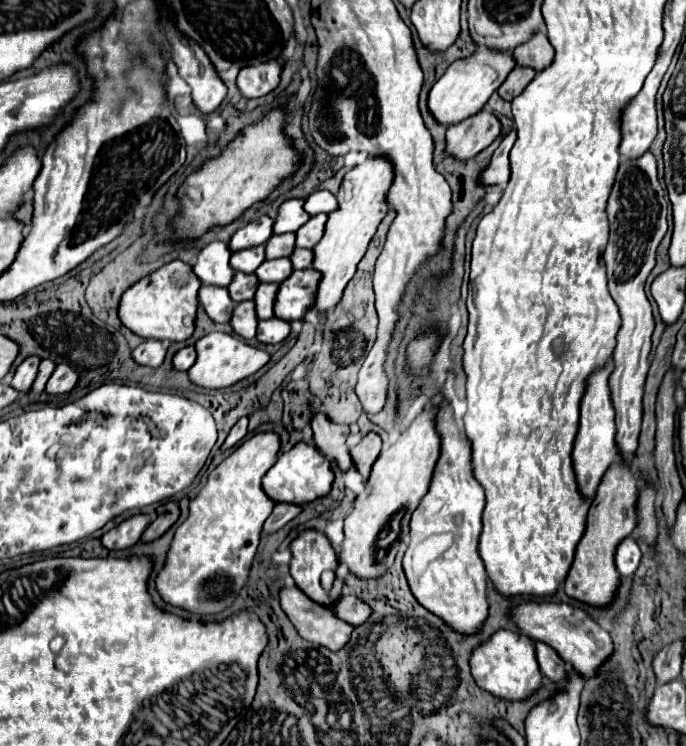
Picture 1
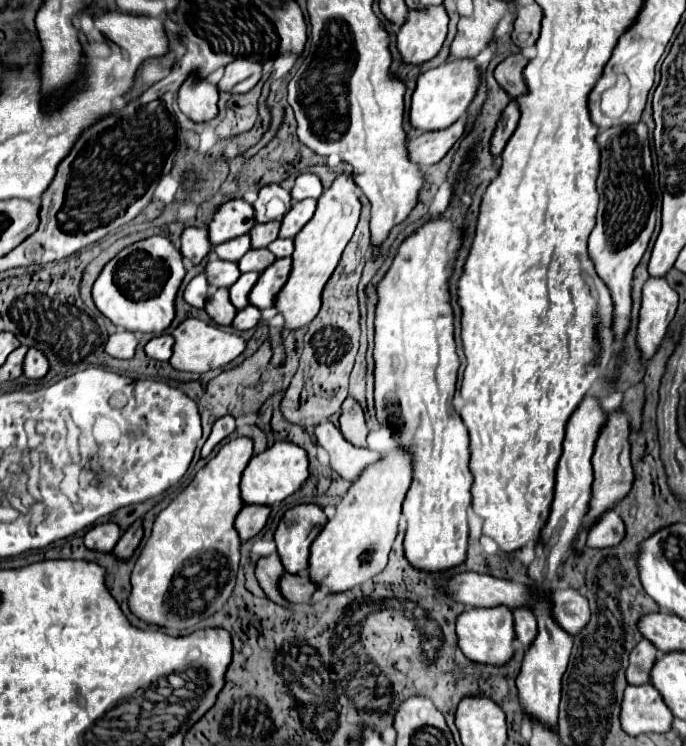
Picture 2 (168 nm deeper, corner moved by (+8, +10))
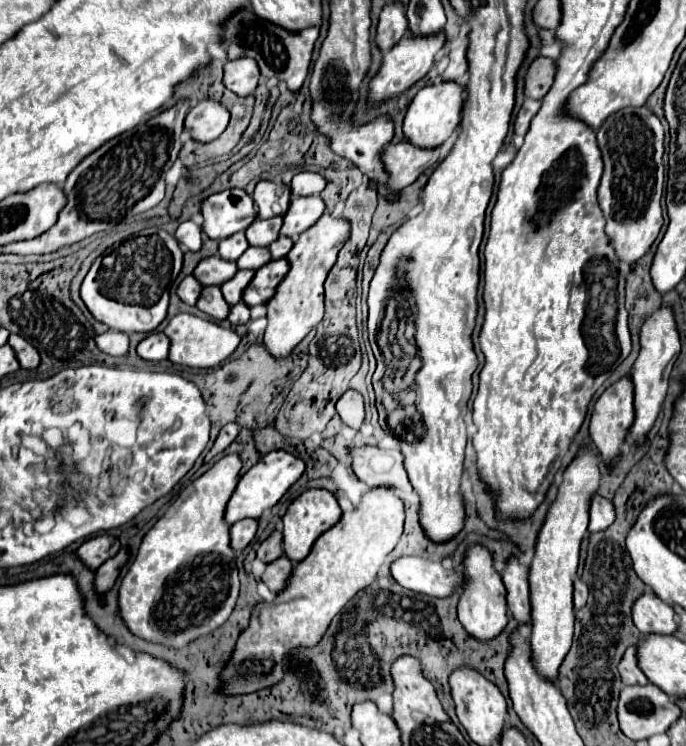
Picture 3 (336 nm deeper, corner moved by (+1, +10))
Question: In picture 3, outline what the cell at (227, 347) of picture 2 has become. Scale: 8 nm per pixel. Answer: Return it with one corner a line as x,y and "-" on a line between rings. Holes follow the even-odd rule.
177,314
171,318
169,326
165,328
167,338
171,340
169,348
169,360
181,366
191,366
191,368
213,368
225,362
239,346
241,338
235,330
227,330
215,322
203,320
193,314

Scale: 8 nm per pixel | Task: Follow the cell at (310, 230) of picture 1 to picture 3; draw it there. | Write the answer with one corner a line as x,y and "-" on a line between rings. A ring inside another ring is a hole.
303,196
303,198
293,198
289,204
287,214
283,216
283,228
281,234
297,240
301,232
311,228
325,212
325,202
321,196

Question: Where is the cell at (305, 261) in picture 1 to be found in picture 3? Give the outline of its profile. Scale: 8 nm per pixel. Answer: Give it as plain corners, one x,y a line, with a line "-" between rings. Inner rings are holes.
279,236
271,246
271,256
277,260
277,258
285,258
289,254
289,250
293,248
293,240
291,238
285,238
285,236

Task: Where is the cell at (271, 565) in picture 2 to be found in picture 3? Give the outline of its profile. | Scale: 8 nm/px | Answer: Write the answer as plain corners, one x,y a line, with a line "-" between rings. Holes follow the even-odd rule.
275,530
257,550
257,558
265,564
269,564
271,560
277,560
279,556
283,556
283,546
281,546
281,532

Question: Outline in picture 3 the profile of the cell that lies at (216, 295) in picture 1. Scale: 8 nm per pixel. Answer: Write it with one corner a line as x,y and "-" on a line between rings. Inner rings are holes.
187,276
187,278
179,284
177,294
179,294
179,298
181,298
185,304
195,306
197,300
199,300
199,292
201,292
201,290
203,290
203,286
199,284
199,280
195,280
195,276

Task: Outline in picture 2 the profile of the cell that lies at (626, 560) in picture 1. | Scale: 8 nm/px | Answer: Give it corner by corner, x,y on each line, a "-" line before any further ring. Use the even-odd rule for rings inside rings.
616,508
606,510
588,530
588,546
590,548
606,548
618,544
624,538
624,522

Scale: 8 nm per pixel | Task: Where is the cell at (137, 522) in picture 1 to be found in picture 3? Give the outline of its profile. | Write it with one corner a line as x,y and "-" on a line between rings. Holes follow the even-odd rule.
99,534
99,536
93,536
89,540
85,540
79,548
77,548
77,554
81,558
81,562
89,568
99,568
105,560
109,560
111,556
115,556
121,548
121,542
117,536
111,536
111,534

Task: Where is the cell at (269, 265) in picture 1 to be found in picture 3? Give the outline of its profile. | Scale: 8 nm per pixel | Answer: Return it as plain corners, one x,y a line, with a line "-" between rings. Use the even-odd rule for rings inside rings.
247,248
247,252
237,260
239,268
251,268
251,270
259,270
261,266
265,266
271,260
269,248

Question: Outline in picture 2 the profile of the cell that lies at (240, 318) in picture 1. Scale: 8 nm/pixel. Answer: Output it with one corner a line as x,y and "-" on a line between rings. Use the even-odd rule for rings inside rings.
218,288
208,300
204,310
208,312
208,316
220,324
220,326
230,326
232,324
232,316
236,314
236,308
232,306
232,302
228,300
228,290
226,288

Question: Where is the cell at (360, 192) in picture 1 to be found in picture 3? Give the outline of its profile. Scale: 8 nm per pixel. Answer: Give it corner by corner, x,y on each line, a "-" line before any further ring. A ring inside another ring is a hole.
321,216
315,226
311,226
307,232
299,236
291,252
287,254
287,260
291,264
291,270
283,278
283,282
277,286
275,296
265,304
267,306
267,330
265,330
265,346
275,356
287,356
323,318
323,282
333,268
339,250
343,248
345,240
351,234
351,222
343,216

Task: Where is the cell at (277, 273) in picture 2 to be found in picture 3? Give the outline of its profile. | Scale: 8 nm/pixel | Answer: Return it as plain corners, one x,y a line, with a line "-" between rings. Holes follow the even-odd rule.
287,258
271,260
263,268
259,268
255,272
255,278
249,282
249,286
243,292
245,304
247,306
267,304
267,300
271,300
271,296
275,294
275,288
279,286
279,282
285,278
287,272
289,272
289,260

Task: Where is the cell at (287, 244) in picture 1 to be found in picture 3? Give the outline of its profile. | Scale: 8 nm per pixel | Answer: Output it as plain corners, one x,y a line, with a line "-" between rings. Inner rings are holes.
275,216
275,218
269,218
269,220
255,220
245,230
249,246
269,246
273,240
279,238
281,224
283,224
281,216

